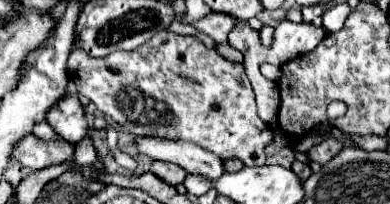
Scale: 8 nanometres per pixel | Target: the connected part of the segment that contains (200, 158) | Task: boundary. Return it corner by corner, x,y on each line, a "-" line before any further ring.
136,137
138,151
158,159
158,161
170,161
186,169
188,173
196,173
202,179
220,179
220,175
226,173
224,161
218,155
212,155
210,151
204,151
202,147
188,143
188,141
162,141
152,137

